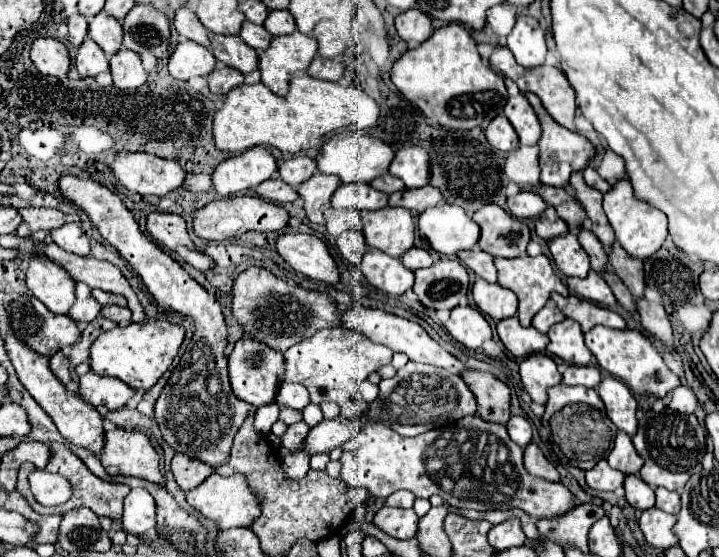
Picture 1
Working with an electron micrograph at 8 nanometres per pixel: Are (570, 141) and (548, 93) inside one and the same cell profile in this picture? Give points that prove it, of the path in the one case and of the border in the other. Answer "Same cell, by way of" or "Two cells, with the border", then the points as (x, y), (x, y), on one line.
Two cells, with the border (524, 93), (528, 91), (536, 94), (542, 101), (544, 108), (558, 124), (573, 132), (577, 131)

